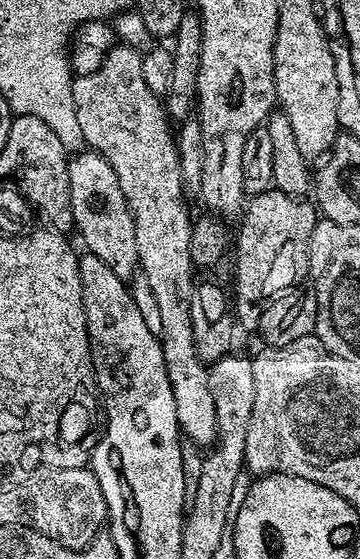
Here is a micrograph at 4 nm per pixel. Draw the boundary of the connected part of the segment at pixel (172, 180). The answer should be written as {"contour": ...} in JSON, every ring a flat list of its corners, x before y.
{"contour":[[121,43,115,44,114,48,109,49,106,53,106,58,100,63,100,67,96,71,92,71,92,75,84,75,83,77,75,76,74,86,72,87,72,99,76,103,76,119,80,123,80,131,82,132,82,140,93,152,100,154,104,159,108,159,108,163,112,167,112,171,116,171,116,179,120,179,120,191,124,191,124,199,128,203,128,207,132,211,132,219,136,223,136,251,138,252,138,268,140,275,148,283,148,287,152,287,152,295,156,295,156,303,160,310,160,327,162,328,160,340,162,342,162,354,164,355,164,367,168,375,168,383,172,383,172,399,176,399,176,419,178,420,178,428,181,436,187,442,190,442,197,447,210,447,218,440,218,424,216,423,216,403,212,401,212,387,210,386,210,371,207,362,201,361,196,355,196,343,192,340,192,291,196,284,196,266,190,259,190,230,192,228,192,216,190,217,190,209,186,206,188,192,185,187,185,181,181,175,181,159,178,154,178,143,176,140,175,130,170,130,172,118,166,112,166,107,163,98,152,91,152,87,148,87,148,83,144,83,144,71,142,70,142,53,137,49,133,49,131,45]]}

